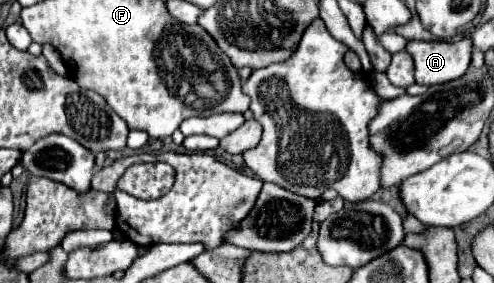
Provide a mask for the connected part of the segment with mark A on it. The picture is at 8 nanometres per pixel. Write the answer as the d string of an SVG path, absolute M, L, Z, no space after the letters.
M461 39L457 43L447 43L447 41L409 41L405 51L413 57L415 61L415 81L421 85L437 85L437 83L447 83L453 81L461 75L465 75L469 61L471 61L471 39Z

